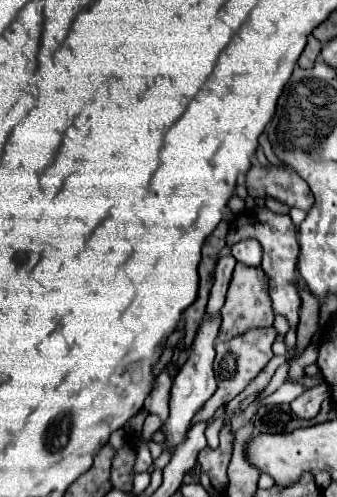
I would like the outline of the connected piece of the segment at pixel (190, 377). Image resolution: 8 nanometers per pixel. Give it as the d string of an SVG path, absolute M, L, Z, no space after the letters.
M209 314L203 316L203 320L199 324L199 330L195 334L195 340L193 340L191 354L189 354L187 362L179 368L177 376L173 378L171 402L169 402L171 414L169 414L167 422L163 424L163 432L167 436L167 440L165 440L167 446L177 446L179 442L185 440L191 418L205 404L205 400L211 398L211 394L215 392L217 384L215 384L215 374L213 374L213 358L215 358L215 338L217 338L217 332L219 332L219 324L221 324L219 316L209 316Z

